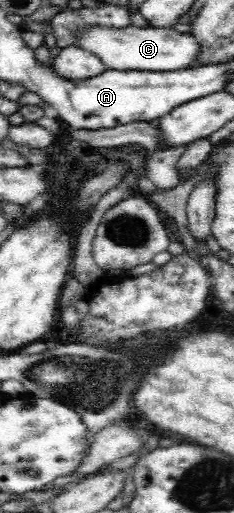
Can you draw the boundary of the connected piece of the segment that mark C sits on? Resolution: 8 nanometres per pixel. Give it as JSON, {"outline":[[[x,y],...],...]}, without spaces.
{"outline":[[[94,26],[84,34],[78,33],[74,46],[96,54],[110,70],[142,70],[150,72],[177,71],[194,66],[202,43],[194,34],[179,33],[173,26],[168,28],[138,28],[125,26],[124,29],[110,29]]]}

